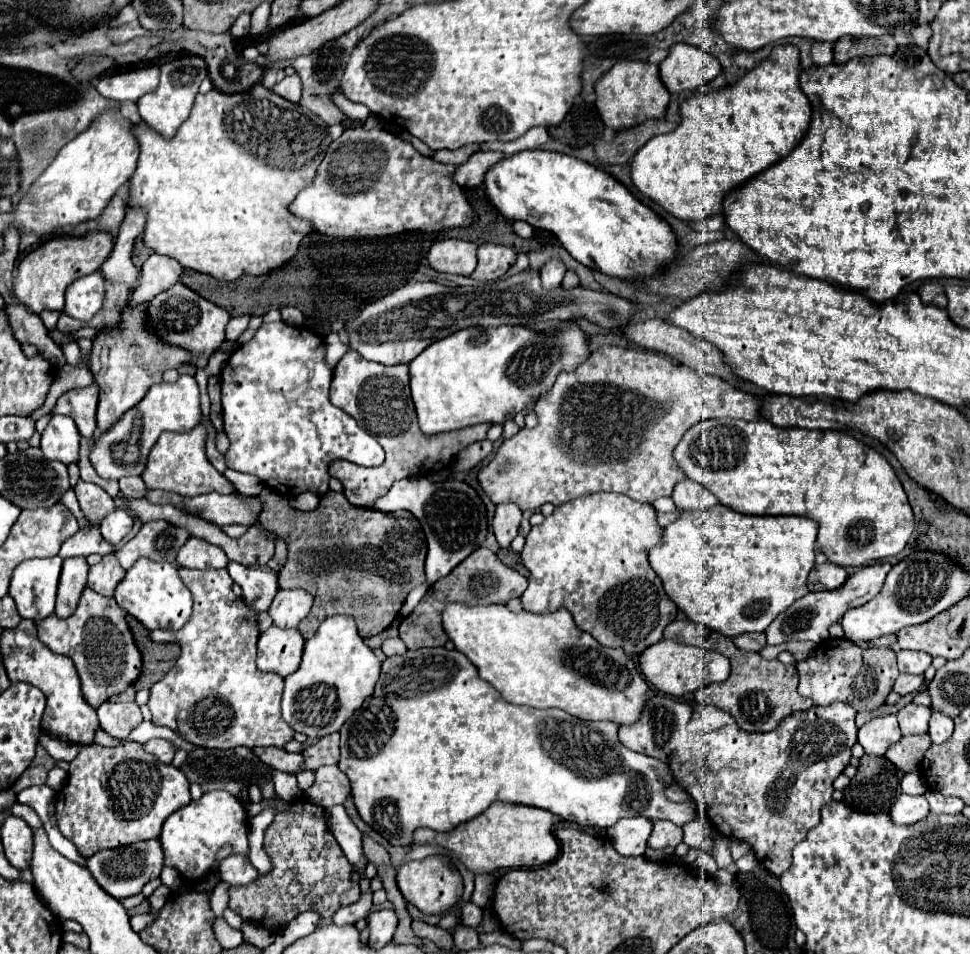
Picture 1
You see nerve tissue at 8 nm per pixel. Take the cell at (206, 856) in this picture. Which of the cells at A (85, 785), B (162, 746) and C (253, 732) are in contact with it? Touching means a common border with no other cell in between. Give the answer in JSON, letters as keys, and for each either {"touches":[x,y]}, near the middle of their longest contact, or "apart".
{"A":{"touches":[170,815]},"B":"apart","C":"apart"}

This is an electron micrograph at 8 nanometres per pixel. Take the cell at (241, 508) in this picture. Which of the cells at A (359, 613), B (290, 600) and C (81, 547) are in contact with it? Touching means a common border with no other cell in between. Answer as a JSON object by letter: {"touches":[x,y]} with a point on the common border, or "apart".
{"A":{"touches":[262,504]},"B":"apart","C":"apart"}

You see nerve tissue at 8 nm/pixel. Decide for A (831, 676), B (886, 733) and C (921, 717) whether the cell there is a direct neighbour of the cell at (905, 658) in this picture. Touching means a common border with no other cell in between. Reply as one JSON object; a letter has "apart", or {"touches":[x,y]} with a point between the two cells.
{"A":{"touches":[896,664]},"B":"apart","C":"apart"}

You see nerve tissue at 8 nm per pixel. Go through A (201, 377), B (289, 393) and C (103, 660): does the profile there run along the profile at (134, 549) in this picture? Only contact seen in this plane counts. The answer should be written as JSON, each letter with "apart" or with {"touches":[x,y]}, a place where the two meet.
{"A":"apart","B":"apart","C":"apart"}

